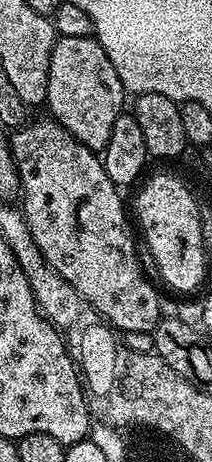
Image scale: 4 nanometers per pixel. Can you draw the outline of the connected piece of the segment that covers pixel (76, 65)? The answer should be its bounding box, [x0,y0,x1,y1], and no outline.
[45,36,127,152]

